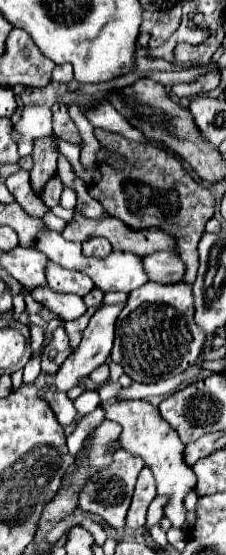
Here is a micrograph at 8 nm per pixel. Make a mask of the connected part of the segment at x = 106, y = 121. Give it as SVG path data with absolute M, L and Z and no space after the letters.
M102 103L102 105L98 105L96 109L90 109L88 113L86 113L86 117L88 117L88 121L94 125L94 127L102 127L102 129L106 129L106 131L114 131L114 133L120 133L120 135L126 135L128 139L132 139L132 141L146 141L144 139L144 135L138 131L138 129L134 129L110 103Z

